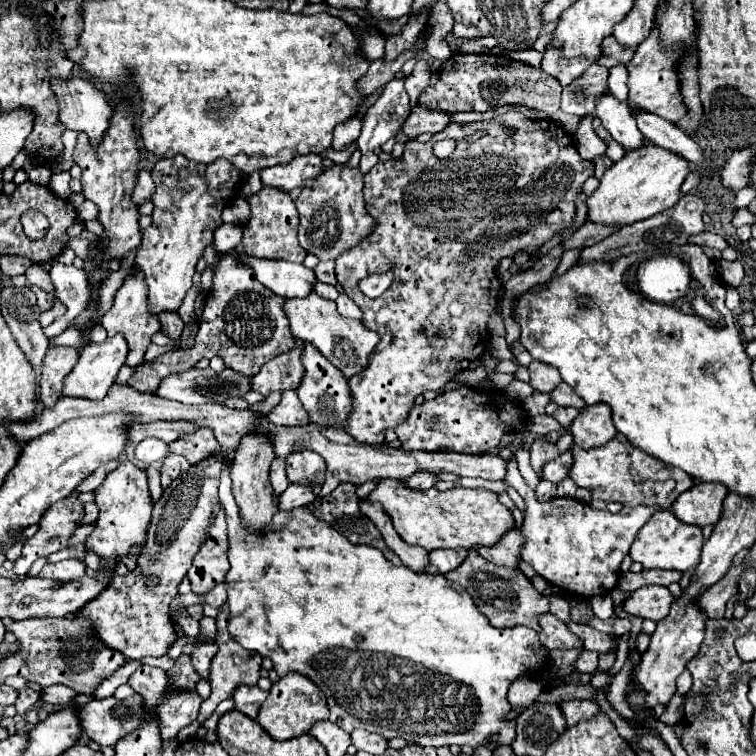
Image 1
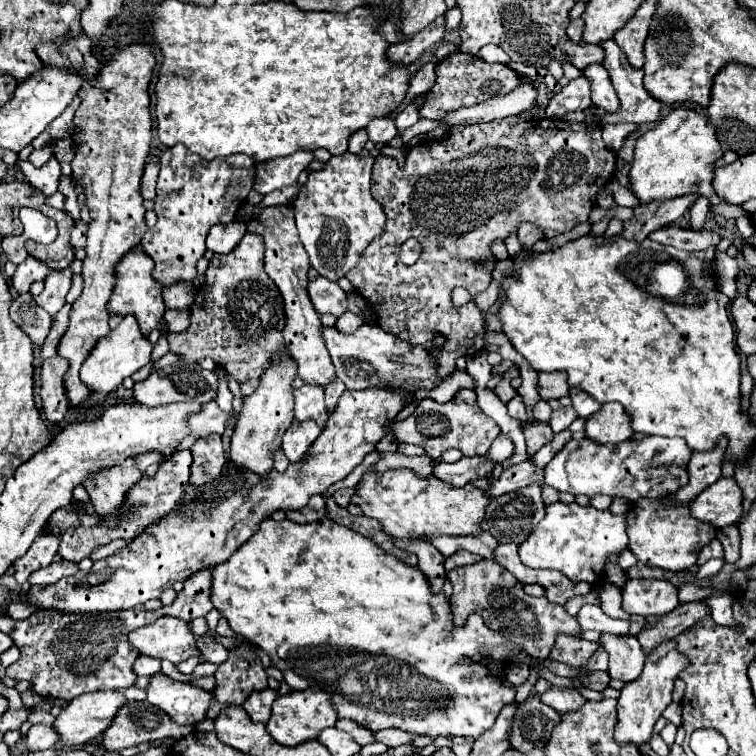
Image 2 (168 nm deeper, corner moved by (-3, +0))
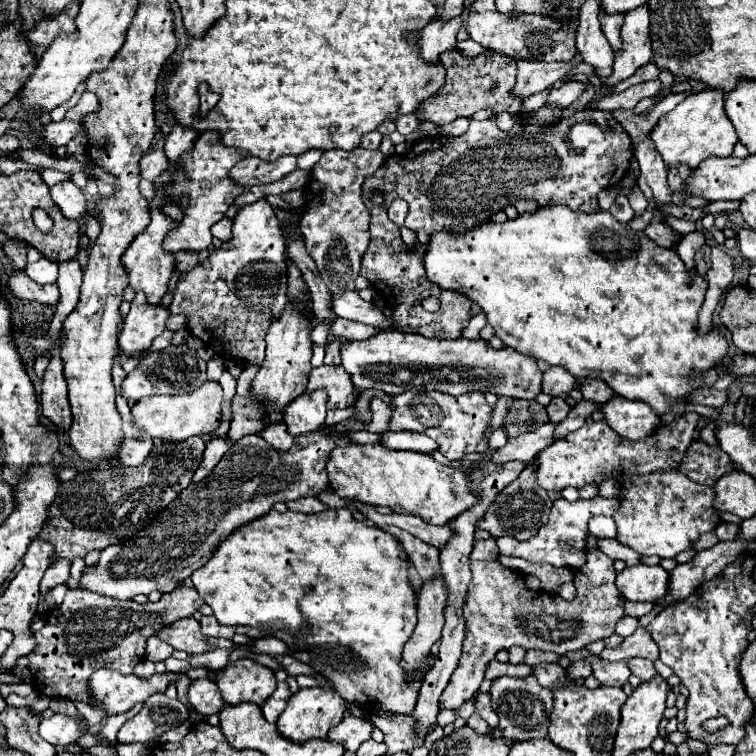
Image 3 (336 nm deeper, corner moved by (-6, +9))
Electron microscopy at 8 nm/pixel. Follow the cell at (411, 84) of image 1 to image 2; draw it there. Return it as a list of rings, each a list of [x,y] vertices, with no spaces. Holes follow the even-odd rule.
[[[421,94],[421,96],[417,96],[415,100],[411,100],[411,102],[397,114],[397,118],[395,118],[395,128],[397,128],[399,134],[401,134],[405,128],[411,128],[411,126],[419,120],[419,108],[423,106],[423,102],[425,102],[425,96]]]

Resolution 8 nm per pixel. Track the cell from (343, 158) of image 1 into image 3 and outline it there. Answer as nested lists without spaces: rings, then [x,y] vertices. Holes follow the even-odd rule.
[[[312,149],[312,151],[308,151],[308,153],[302,153],[300,157],[298,157],[298,167],[300,169],[306,169],[306,171],[310,171],[314,165],[316,165],[316,161],[322,157],[322,153],[316,149]]]

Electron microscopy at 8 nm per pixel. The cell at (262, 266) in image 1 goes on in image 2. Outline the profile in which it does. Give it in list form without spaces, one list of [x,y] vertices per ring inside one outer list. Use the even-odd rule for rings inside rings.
[[[317,278],[317,280],[309,280],[309,296],[311,302],[315,306],[315,310],[319,314],[333,314],[333,316],[341,316],[347,312],[347,294],[339,288],[339,284],[329,282],[327,278]]]

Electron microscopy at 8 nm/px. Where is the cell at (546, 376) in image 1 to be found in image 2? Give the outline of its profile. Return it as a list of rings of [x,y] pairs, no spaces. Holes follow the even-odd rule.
[[[565,372],[539,374],[537,392],[539,392],[541,400],[553,400],[553,398],[563,398],[563,396],[567,396],[567,394],[569,394],[567,374],[565,374]]]

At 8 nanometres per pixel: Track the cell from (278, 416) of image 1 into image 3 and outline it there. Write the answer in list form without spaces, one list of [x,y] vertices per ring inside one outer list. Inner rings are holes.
[[[322,365],[318,369],[312,369],[306,385],[306,393],[316,389],[324,389],[328,393],[328,401],[326,401],[328,409],[346,409],[352,405],[356,395],[356,387],[352,385],[350,375],[342,367]]]

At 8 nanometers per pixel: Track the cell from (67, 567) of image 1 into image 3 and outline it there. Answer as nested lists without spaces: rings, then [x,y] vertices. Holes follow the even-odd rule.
[[[54,561],[54,563],[46,569],[46,573],[44,573],[42,581],[40,581],[40,591],[46,593],[48,589],[52,589],[52,587],[56,587],[56,585],[66,583],[68,577],[70,577],[70,561]]]

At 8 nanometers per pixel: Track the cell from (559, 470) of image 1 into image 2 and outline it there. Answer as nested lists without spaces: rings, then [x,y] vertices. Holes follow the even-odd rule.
[[[525,460],[521,464],[513,464],[507,470],[503,470],[503,474],[499,478],[493,478],[485,496],[497,498],[507,492],[525,488],[525,486],[529,486],[529,482],[541,482],[541,478],[543,478],[543,472],[537,474],[537,470],[533,470],[533,464],[529,460]]]

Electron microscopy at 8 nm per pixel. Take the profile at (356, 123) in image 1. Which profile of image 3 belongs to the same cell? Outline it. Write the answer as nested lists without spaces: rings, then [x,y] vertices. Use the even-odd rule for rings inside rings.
[[[380,131],[364,133],[364,137],[360,141],[360,147],[364,147],[364,149],[378,149],[380,147],[380,141],[382,141],[382,133]]]

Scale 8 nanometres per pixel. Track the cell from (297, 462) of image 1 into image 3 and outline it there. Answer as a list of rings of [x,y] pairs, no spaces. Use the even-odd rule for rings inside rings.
[[[312,391],[296,397],[288,409],[284,409],[284,425],[292,437],[312,433],[326,421],[326,395],[324,391]]]

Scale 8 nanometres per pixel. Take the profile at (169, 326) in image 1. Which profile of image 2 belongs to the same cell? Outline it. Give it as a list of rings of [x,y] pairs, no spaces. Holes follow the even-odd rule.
[[[177,282],[173,286],[163,288],[163,300],[167,308],[189,308],[193,304],[193,284],[191,282]]]

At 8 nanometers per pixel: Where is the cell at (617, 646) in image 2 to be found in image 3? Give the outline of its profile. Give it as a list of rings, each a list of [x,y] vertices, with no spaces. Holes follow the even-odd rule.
[[[630,657],[630,659],[626,659],[626,665],[642,681],[650,681],[656,675],[652,661],[646,661],[646,659],[640,659],[640,657]]]

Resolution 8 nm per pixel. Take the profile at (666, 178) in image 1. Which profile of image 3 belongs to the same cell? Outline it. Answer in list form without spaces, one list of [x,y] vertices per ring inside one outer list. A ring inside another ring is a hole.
[[[704,89],[690,93],[676,109],[660,117],[650,133],[656,151],[662,155],[666,167],[688,165],[692,171],[708,157],[730,157],[738,141],[730,119],[724,113],[724,93],[720,89]]]

